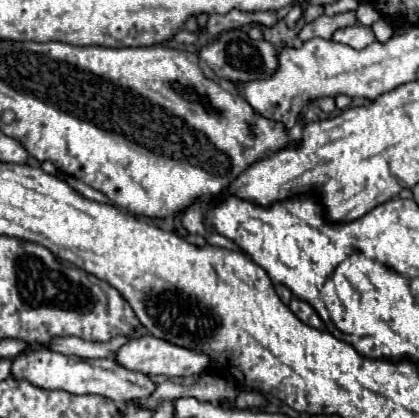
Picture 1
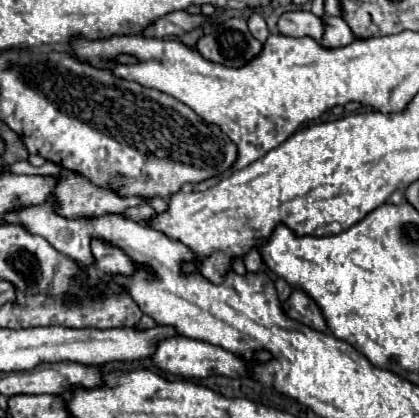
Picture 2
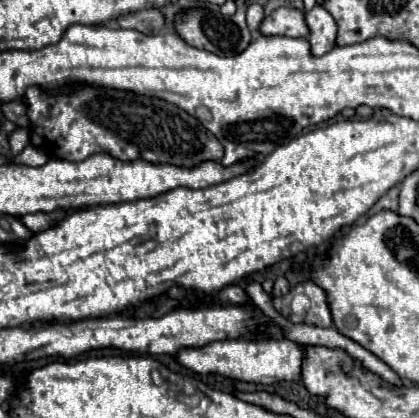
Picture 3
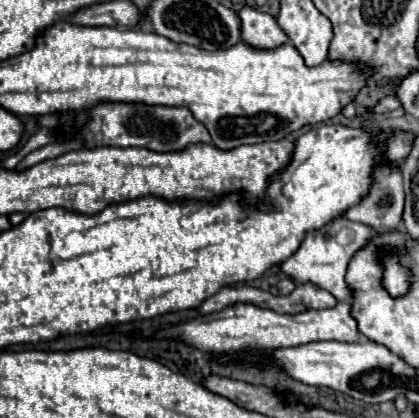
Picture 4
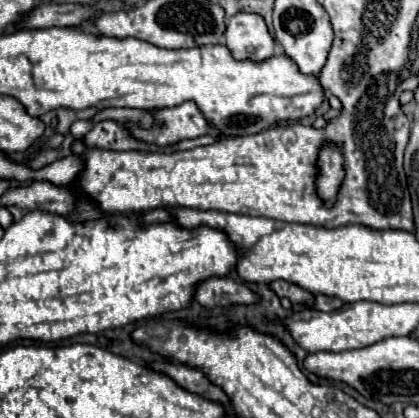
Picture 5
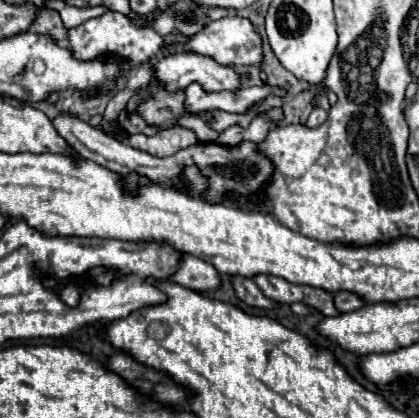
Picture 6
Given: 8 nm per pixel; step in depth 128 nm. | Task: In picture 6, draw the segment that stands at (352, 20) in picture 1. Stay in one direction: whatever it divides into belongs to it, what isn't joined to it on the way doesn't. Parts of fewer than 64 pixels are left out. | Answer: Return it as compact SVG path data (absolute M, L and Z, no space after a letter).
M228 16L216 22L210 22L200 36L192 36L186 44L188 50L200 52L206 56L212 56L214 60L220 60L220 64L230 64L230 66L260 66L262 64L262 36L256 32L254 24L248 18L240 16Z

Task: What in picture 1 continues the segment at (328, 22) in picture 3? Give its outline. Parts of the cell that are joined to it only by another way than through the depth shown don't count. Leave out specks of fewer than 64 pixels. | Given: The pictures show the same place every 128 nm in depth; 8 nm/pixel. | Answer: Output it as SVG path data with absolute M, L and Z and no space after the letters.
M352 26L352 28L340 28L334 32L334 38L336 42L342 42L342 44L348 44L356 50L360 48L366 48L368 44L374 42L374 32L372 28L366 28L366 26Z

